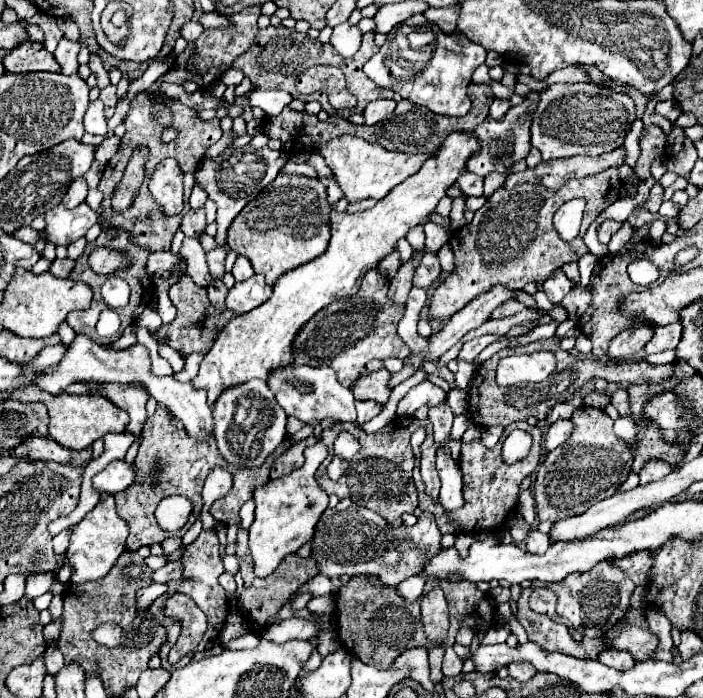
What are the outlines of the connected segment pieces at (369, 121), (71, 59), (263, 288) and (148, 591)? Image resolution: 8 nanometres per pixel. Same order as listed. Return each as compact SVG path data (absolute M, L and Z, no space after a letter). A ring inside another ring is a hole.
M374 100L374 102L370 102L364 108L364 112L362 112L364 124L366 126L374 126L376 122L380 122L380 118L392 114L394 108L396 108L396 102L394 100Z
M62 38L56 52L54 52L54 58L56 62L62 66L62 72L64 74L76 74L78 72L78 50L80 50L80 44L78 42L70 42L68 38Z
M254 274L246 282L236 282L230 288L228 298L226 298L226 306L234 314L244 314L244 312L250 312L256 306L264 304L270 298L270 292L272 292L272 288L264 282L264 276Z
M152 584L148 588L140 588L138 590L138 604L148 606L148 604L152 604L156 598L160 598L166 592L168 592L168 584Z

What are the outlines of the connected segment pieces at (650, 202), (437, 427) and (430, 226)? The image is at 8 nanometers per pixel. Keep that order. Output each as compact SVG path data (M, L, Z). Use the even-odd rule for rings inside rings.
M651 190L643 207L651 213L657 213L663 202L663 193L664 190Z
M442 402L440 406L432 406L428 410L428 420L434 426L436 446L440 446L440 442L448 442L448 430L452 428L452 420L454 420L454 414L452 414L450 406L446 402Z
M428 222L424 226L424 230L426 230L426 246L428 246L430 252L438 252L440 246L444 246L448 242L448 236L450 236L448 228L438 226L434 222Z

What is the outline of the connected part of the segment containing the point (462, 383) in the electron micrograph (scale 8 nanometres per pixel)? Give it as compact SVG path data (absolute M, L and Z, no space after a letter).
M458 358L458 372L456 372L456 384L458 384L458 388L462 388L462 390L470 388L474 372L476 372L474 364L468 364L468 362L464 362L464 360Z

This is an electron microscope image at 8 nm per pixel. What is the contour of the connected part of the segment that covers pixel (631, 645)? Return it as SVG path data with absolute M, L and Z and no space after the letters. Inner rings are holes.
M630 610L628 616L610 628L610 646L628 650L638 662L650 660L658 648L658 636L652 634L644 620L644 610Z

